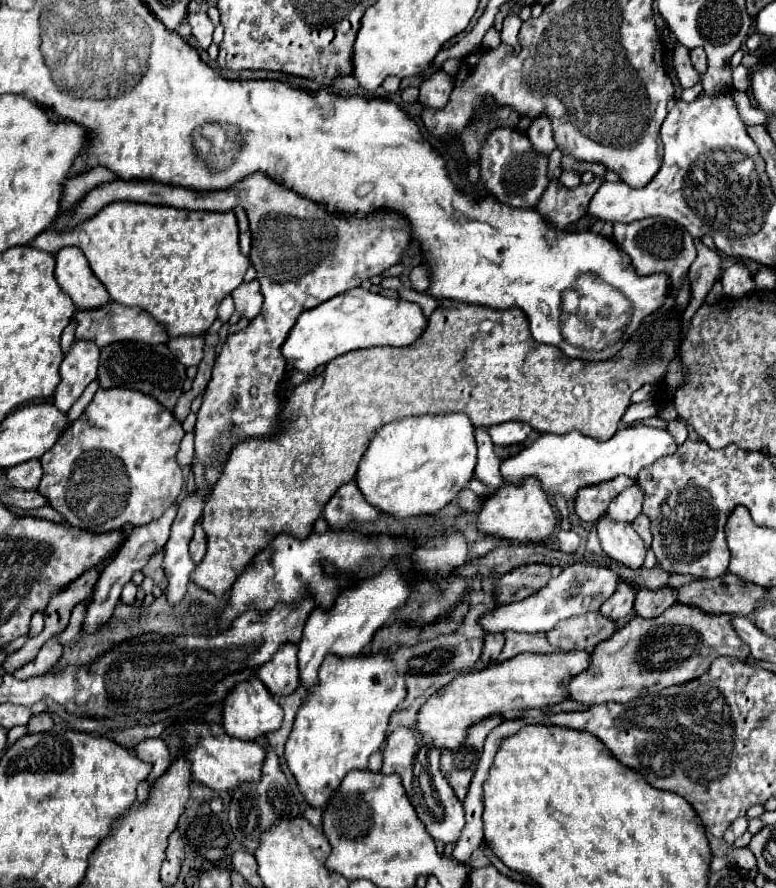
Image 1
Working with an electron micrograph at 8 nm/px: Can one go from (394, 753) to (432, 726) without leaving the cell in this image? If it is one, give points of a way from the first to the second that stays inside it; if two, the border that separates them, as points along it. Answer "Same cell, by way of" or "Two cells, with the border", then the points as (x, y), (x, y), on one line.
Two cells, with the border (414, 725), (419, 734), (431, 738), (443, 752)

